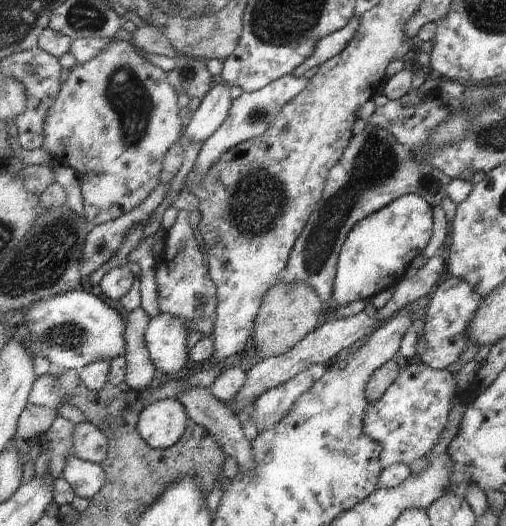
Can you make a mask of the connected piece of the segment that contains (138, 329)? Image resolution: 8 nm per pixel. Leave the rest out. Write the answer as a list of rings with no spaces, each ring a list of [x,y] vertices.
[[[140,306],[129,312],[128,320],[124,323],[123,338],[125,341],[124,358],[127,362],[125,382],[139,392],[145,393],[152,382],[156,367],[150,360],[145,345],[145,330],[151,318]]]

